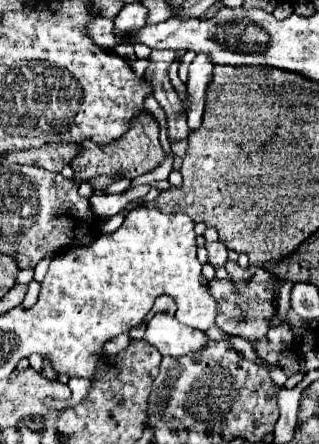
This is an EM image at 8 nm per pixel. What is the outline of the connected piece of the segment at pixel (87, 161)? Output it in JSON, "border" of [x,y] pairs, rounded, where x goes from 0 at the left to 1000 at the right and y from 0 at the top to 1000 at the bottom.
{"border":[[[433,259],[408,286],[408,300],[389,300],[389,309],[376,309],[351,327],[301,327],[288,318],[257,322],[251,349],[219,367],[219,376],[232,381],[238,417],[282,408],[288,399],[307,399],[307,394],[382,394],[382,399],[420,403],[433,394],[483,385],[520,354],[495,313],[495,295],[502,295],[495,277],[476,259],[470,264]]]}

